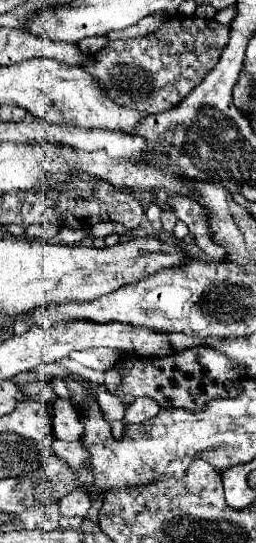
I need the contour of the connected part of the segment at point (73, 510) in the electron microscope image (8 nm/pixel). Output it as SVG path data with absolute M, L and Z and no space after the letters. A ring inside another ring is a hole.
M75 489L59 501L59 509L63 517L87 517L91 507L91 495L83 493L83 489Z

